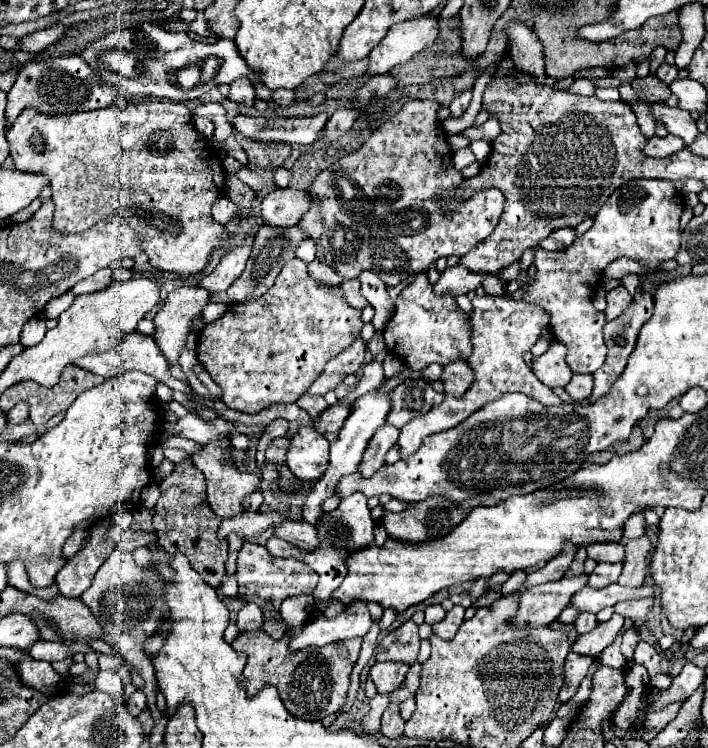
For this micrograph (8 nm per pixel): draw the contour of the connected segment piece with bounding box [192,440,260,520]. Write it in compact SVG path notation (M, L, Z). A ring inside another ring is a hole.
M216 440L216 444L204 444L198 454L192 454L192 462L206 474L206 488L208 488L208 504L218 514L222 520L230 516L240 516L242 510L242 500L246 494L258 490L260 478L256 474L232 468L228 460L224 460L224 448L230 448L228 440Z

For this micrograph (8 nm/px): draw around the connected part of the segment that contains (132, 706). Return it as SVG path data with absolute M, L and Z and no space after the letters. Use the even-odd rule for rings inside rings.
M136 690L136 692L128 698L126 708L128 708L128 712L130 712L132 716L138 716L138 714L146 708L146 694L144 694L142 690Z

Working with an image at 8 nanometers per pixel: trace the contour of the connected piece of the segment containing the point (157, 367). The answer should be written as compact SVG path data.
M138 332L128 334L128 336L122 340L122 344L120 344L118 348L110 350L110 352L104 352L104 354L88 354L88 356L84 356L84 358L80 358L80 360L74 360L72 364L74 364L74 366L80 366L80 368L84 368L84 370L88 370L88 372L94 372L94 374L98 374L98 376L104 376L104 378L120 376L120 374L130 372L130 370L140 370L140 372L144 372L144 374L154 376L158 382L166 384L166 386L172 388L172 390L180 390L180 392L188 392L188 390L190 390L184 382L176 380L176 378L170 374L170 366L168 366L164 354L160 352L160 348L156 346L156 342L154 342L150 336L142 336L142 334L138 334Z

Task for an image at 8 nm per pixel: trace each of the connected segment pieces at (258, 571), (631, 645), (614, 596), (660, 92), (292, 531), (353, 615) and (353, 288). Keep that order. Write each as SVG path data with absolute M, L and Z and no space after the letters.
M244 542L242 548L238 550L238 570L236 570L236 582L238 582L238 598L244 602L254 602L262 608L264 612L264 604L272 604L276 618L278 618L278 610L280 604L290 598L290 596L298 596L298 594L312 594L316 584L318 584L318 576L316 572L312 572L312 568L308 568L308 564L304 564L302 560L296 558L276 558L272 556L264 546L252 544L252 542Z
M636 630L624 632L624 636L622 636L622 654L626 656L626 660L632 660L632 654L634 654L634 648L636 648L638 642L640 642L640 634Z
M610 584L606 588L594 590L590 586L584 586L570 602L570 606L576 606L578 610L588 610L588 612L600 612L606 606L614 606L624 600L634 600L634 598L648 598L654 596L654 586L640 586L640 588L626 588L620 584Z
M654 74L646 76L646 78L634 78L632 82L632 88L636 92L638 98L642 98L644 102L666 102L668 96L670 96L670 88L660 82Z
M286 520L278 528L274 528L274 536L282 538L290 544L296 544L296 548L304 548L304 552L312 552L312 548L316 548L316 544L318 544L316 528L308 522Z
M354 602L348 606L342 614L334 618L318 616L314 620L308 620L300 632L294 628L286 630L288 638L288 650L304 650L308 646L326 646L332 642L342 642L348 638L364 636L370 630L370 614L364 602Z
M358 278L346 280L344 284L340 284L340 288L344 290L344 298L346 298L346 302L348 302L350 306L354 306L354 308L364 308L364 306L368 306L368 300L360 294L360 282L358 282Z

